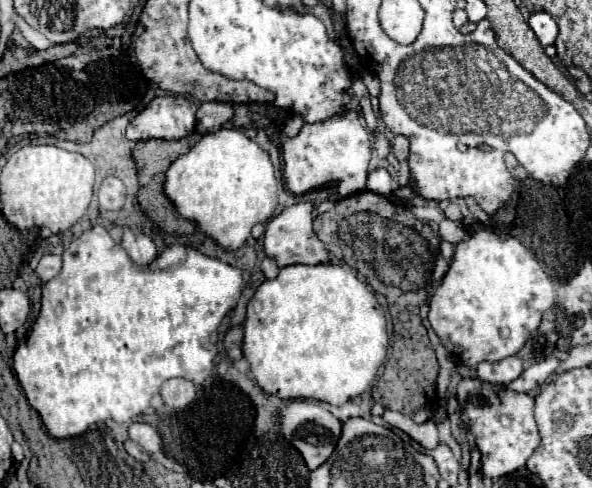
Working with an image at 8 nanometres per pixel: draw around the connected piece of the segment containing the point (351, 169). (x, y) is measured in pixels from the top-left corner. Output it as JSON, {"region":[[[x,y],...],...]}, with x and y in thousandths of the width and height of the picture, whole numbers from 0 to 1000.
{"region":[[[586,225],[579,234],[563,234],[552,246],[532,254],[512,254],[505,275],[485,283],[485,291],[478,295],[481,385],[495,398],[515,398],[535,381],[569,373],[573,402],[576,406],[593,402],[613,389],[617,381],[623,324],[627,324],[623,270],[606,250],[603,230]]]}

